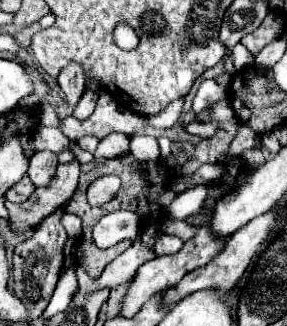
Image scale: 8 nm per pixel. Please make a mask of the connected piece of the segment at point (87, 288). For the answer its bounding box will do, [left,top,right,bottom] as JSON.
[75,241,153,294]

